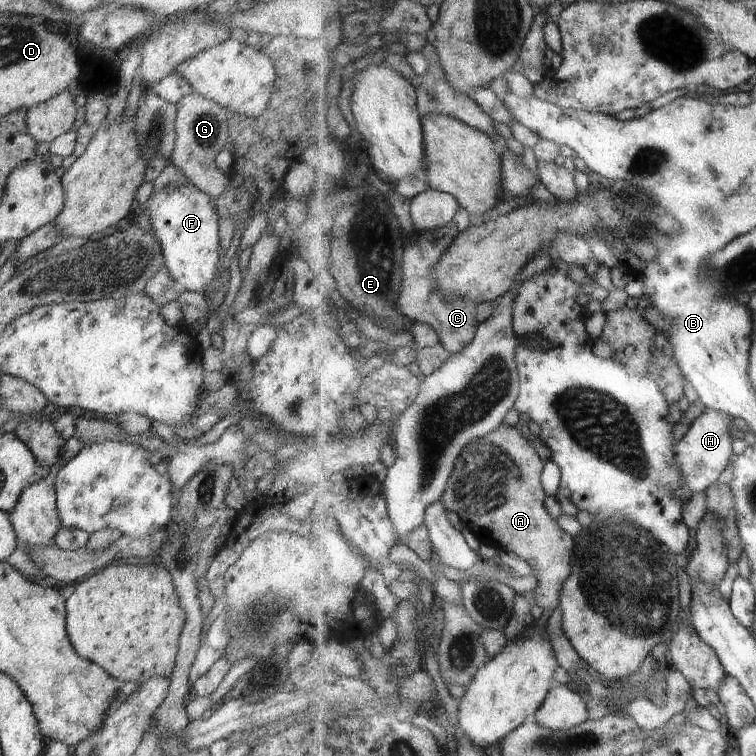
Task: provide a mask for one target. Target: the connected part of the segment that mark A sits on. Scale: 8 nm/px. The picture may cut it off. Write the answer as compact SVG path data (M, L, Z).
M503 424L489 436L472 442L461 454L442 501L450 511L460 516L463 524L476 534L481 544L490 543L497 546L496 552L500 549L515 552L530 564L532 574L536 575L540 582L531 595L543 609L553 612L561 606L565 584L572 576L577 543L574 535L563 530L554 513L546 510L548 494L542 486L544 466L546 462L528 438L528 432L519 425Z

